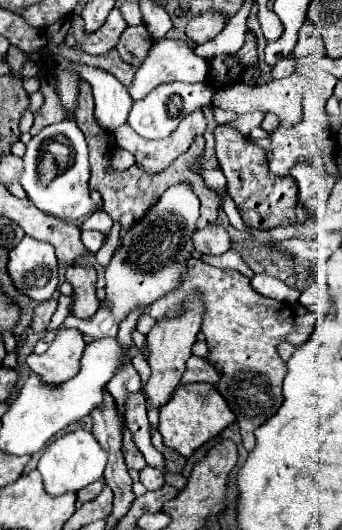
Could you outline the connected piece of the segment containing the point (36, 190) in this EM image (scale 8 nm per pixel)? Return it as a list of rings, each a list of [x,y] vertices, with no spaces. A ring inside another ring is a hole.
[[[62,120],[60,124],[52,124],[42,128],[36,136],[30,138],[30,142],[26,144],[26,152],[24,152],[24,170],[20,176],[20,184],[26,192],[26,196],[30,198],[30,202],[52,216],[58,218],[82,218],[88,216],[92,212],[98,210],[98,206],[92,202],[90,198],[90,166],[88,166],[88,147],[84,140],[82,130],[76,126],[74,120]],[[48,134],[64,134],[64,138],[68,138],[68,146],[72,146],[72,150],[76,150],[76,162],[72,162],[72,170],[64,170],[64,174],[56,174],[60,178],[60,182],[56,182],[56,178],[52,178],[52,186],[40,186],[40,182],[36,182],[36,150],[40,150],[40,142],[44,142],[44,138],[48,138]],[[64,178],[64,182],[62,182]]]

